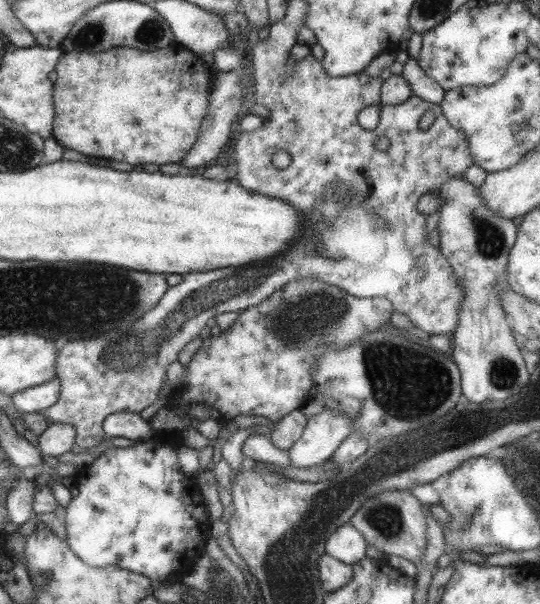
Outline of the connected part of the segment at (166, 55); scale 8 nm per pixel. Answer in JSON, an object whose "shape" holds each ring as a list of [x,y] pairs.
{"shape":[[[175,42],[164,49],[147,52],[126,46],[99,52],[63,52],[53,76],[55,114],[51,137],[62,148],[76,150],[89,157],[123,161],[132,166],[141,164],[150,169],[164,163],[180,164],[183,161],[199,134],[214,79],[199,56]]]}

